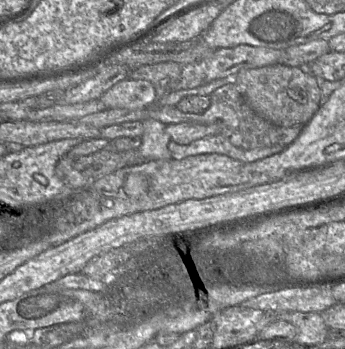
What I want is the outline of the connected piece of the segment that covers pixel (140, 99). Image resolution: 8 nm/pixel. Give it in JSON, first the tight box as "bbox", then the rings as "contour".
{"bbox":[99,78,157,109],"contour":[[[126,78],[113,85],[99,99],[107,108],[142,109],[155,105],[157,94],[151,82]]]}

